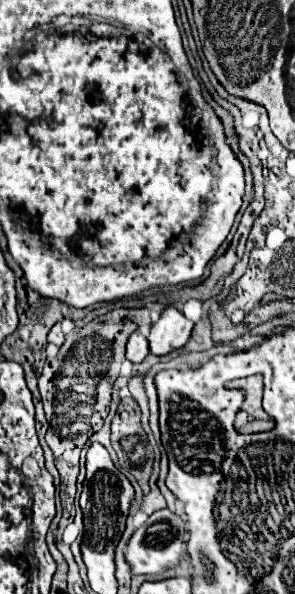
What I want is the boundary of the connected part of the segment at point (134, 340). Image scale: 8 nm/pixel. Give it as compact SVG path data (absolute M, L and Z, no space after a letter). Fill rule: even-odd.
M134 332L128 338L128 344L126 344L126 358L130 362L142 362L148 354L150 354L148 338L144 334L140 334L140 332Z

